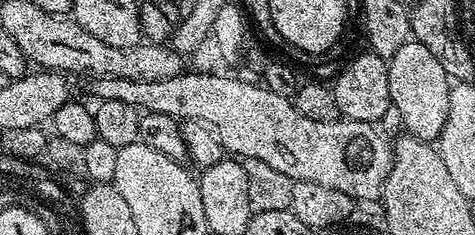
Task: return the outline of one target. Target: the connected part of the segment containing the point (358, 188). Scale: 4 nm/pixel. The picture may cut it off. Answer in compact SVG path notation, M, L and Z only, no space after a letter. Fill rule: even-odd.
M184 70L179 76L165 78L165 82L137 82L129 78L113 78L97 76L90 82L91 92L96 101L116 100L129 102L143 112L169 114L174 120L184 122L196 120L204 124L220 142L224 153L235 158L260 160L273 166L292 182L308 180L320 186L329 186L329 190L341 190L341 194L349 194L356 202L362 200L378 201L383 195L383 187L391 173L393 148L378 132L374 123L366 124L360 120L340 118L335 121L314 121L299 112L298 107L288 97L272 92L270 88L249 85L241 82L234 75L223 76L219 72L201 72Z

